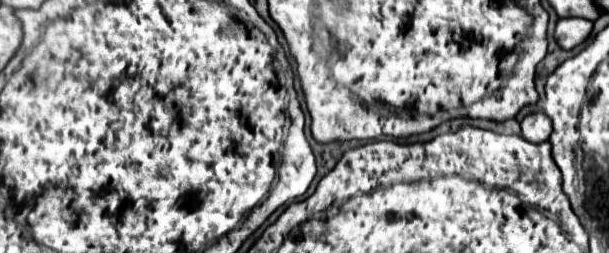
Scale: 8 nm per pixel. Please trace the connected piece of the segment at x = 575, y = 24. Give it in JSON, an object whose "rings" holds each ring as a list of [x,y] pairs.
{"rings":[[[560,19],[554,29],[554,39],[562,49],[574,49],[592,31],[592,21],[588,19]]]}

